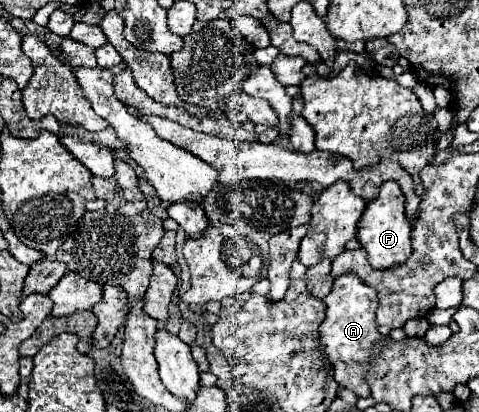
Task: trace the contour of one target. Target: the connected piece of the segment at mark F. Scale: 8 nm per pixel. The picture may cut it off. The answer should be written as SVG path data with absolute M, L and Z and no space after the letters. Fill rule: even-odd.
M388 180L380 186L378 196L372 202L368 202L366 212L362 214L360 224L358 224L358 236L356 238L362 244L362 248L368 252L368 262L372 264L372 268L386 270L386 268L404 264L412 254L410 232L412 232L412 226L404 214L404 196L402 196L398 184Z

